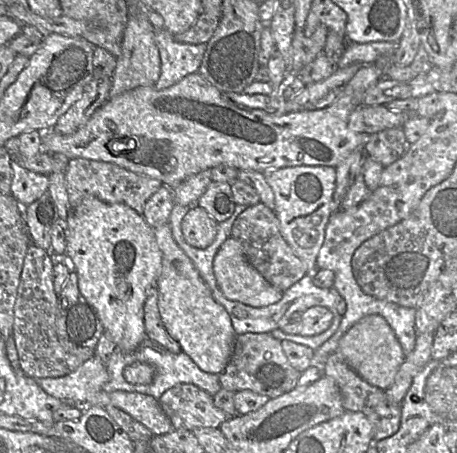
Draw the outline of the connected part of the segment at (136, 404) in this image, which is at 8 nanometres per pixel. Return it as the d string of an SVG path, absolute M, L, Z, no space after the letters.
M100 390L87 401L74 404L75 406L99 406L103 409L107 405L117 407L146 426L153 436L174 431L171 421L161 409L158 400L147 394Z

